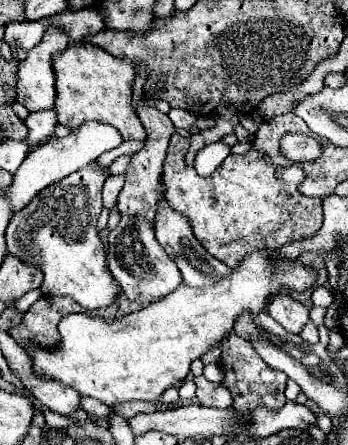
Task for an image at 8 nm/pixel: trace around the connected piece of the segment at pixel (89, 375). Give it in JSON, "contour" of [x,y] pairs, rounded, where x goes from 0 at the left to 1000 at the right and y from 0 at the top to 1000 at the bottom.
{"contour":[[[724,564],[701,578],[695,596],[667,604],[655,622],[638,622],[621,640],[603,645],[534,645],[517,640],[483,667],[420,685],[414,694],[351,712],[345,721],[299,721],[287,712],[253,712],[241,703],[195,708],[172,721],[178,771],[161,784],[98,784],[92,775],[75,784],[98,811],[98,829],[109,843],[178,856],[218,874],[230,888],[270,892],[305,910],[339,910],[351,901],[448,901],[477,874],[511,870],[529,861],[552,811],[575,807],[609,780],[632,780],[632,771],[667,748],[678,717],[695,703],[741,708],[764,694],[770,672],[799,658],[833,654],[879,654],[908,636],[908,604],[897,596],[868,596],[856,582],[822,582],[799,573],[799,564]]]}

